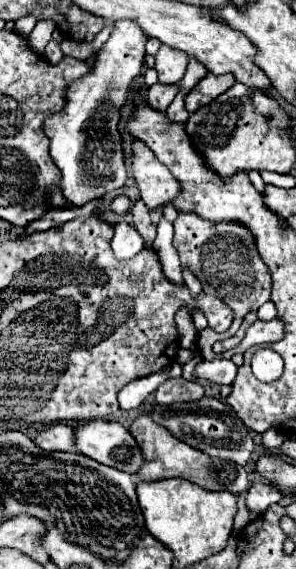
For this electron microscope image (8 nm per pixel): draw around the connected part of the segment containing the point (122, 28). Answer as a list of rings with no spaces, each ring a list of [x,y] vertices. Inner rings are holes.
[[[115,21],[111,37],[95,53],[91,71],[67,85],[63,109],[43,121],[43,131],[51,141],[51,159],[61,173],[59,189],[65,199],[65,209],[83,207],[89,201],[103,199],[107,193],[129,185],[119,119],[121,107],[131,93],[131,83],[141,73],[147,39],[135,21]]]

